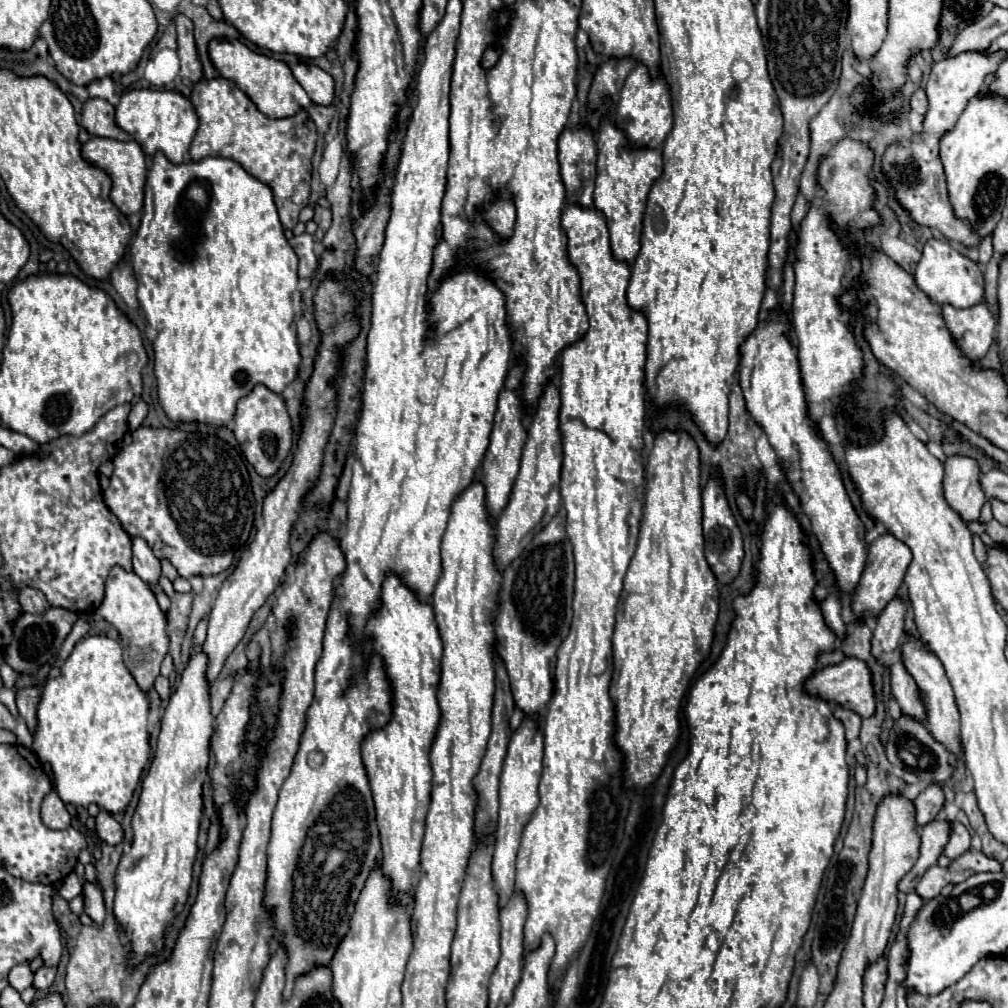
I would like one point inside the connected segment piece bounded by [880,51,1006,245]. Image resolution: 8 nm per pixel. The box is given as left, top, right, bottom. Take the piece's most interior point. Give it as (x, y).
(913, 168)

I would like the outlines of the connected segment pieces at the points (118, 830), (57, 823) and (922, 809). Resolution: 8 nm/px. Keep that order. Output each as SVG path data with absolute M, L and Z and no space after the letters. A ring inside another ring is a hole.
M100 811L96 815L96 833L98 833L100 841L104 841L108 845L118 845L124 837L120 823L108 811Z
M50 791L42 801L42 823L48 829L68 829L70 821L72 821L72 817L66 811L58 793Z
M928 785L916 799L914 799L914 809L916 809L916 829L922 829L926 823L934 821L942 809L944 803L944 793L938 785Z

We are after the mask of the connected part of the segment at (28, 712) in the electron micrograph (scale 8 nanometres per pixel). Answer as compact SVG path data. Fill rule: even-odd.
M38 687L20 689L20 691L16 693L18 713L20 713L20 717L26 721L26 725L28 725L30 731L36 729L36 707L38 707L38 697L40 697L40 689L38 689Z

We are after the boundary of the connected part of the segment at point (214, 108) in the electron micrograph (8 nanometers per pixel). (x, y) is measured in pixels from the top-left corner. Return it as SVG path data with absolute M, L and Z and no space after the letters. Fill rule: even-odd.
M202 79L194 85L190 101L200 119L198 131L190 145L192 161L204 157L224 157L238 161L252 177L266 183L272 189L274 203L284 229L294 229L302 207L308 205L310 177L312 177L312 155L316 145L314 121L306 111L296 113L288 119L268 119L258 107L228 79Z

